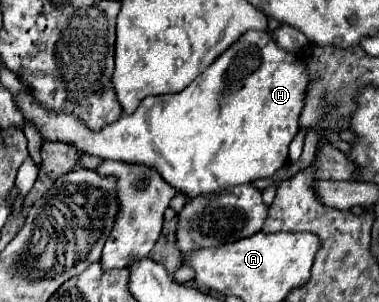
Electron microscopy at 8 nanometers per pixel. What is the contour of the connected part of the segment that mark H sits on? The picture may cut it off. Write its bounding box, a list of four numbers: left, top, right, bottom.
[16,30,308,198]

